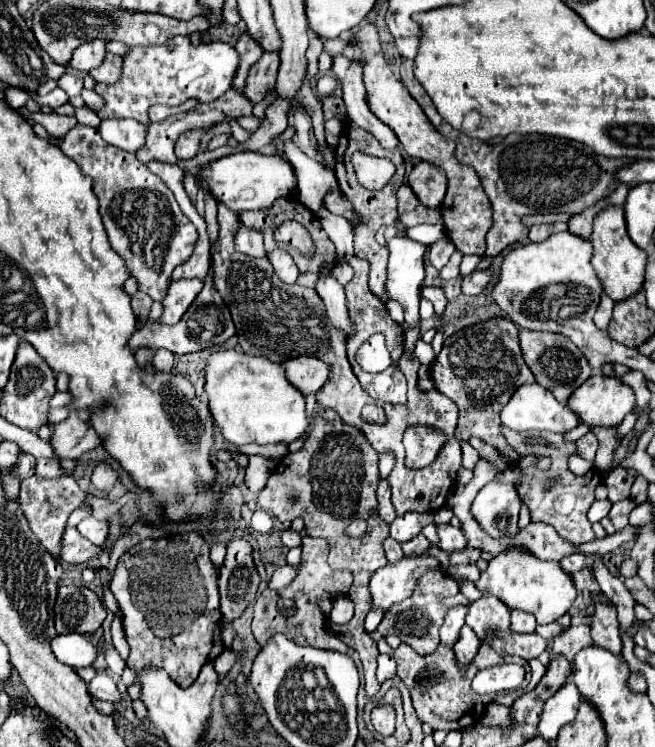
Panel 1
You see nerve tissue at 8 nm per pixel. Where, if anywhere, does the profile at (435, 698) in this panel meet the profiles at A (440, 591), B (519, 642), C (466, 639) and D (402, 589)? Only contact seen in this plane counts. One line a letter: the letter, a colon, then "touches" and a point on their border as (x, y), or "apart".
A: touches (417, 652)
B: touches (493, 648)
C: touches (468, 665)
D: apart

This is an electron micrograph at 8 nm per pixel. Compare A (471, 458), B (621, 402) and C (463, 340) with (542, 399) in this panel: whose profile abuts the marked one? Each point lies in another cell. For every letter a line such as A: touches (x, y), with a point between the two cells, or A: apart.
A: apart
B: touches (574, 412)
C: touches (510, 397)

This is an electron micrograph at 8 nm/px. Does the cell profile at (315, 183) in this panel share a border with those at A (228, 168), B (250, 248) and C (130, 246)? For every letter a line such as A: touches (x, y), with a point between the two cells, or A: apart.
A: touches (292, 172)
B: apart
C: apart

